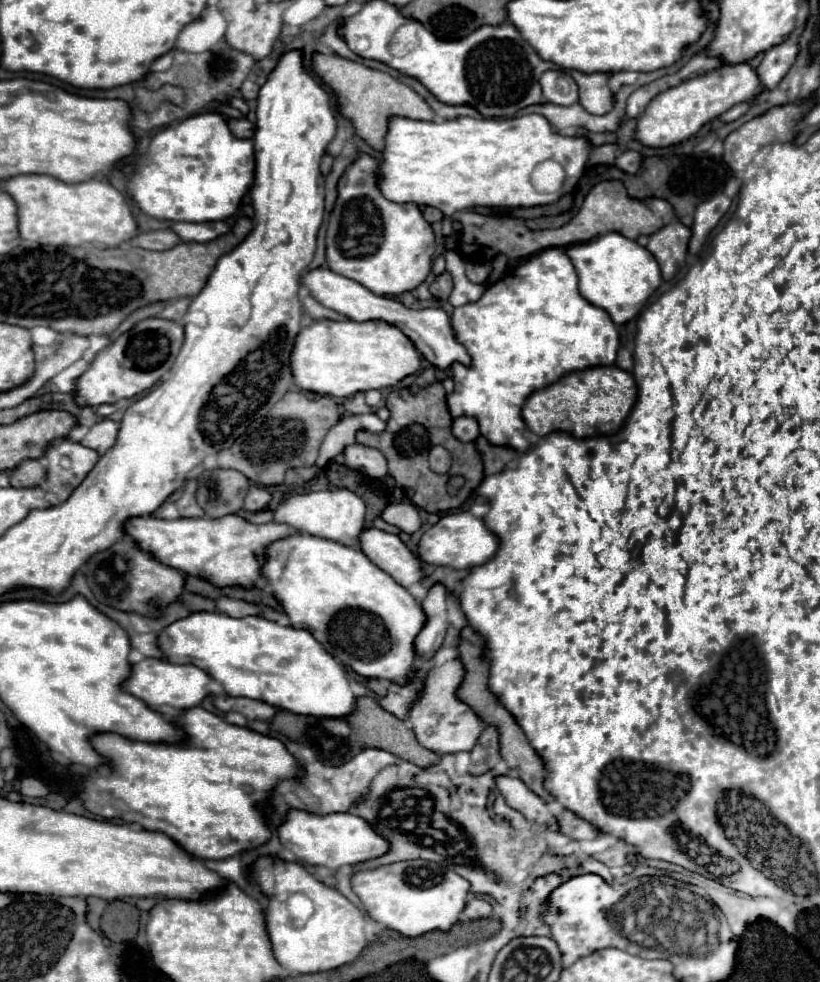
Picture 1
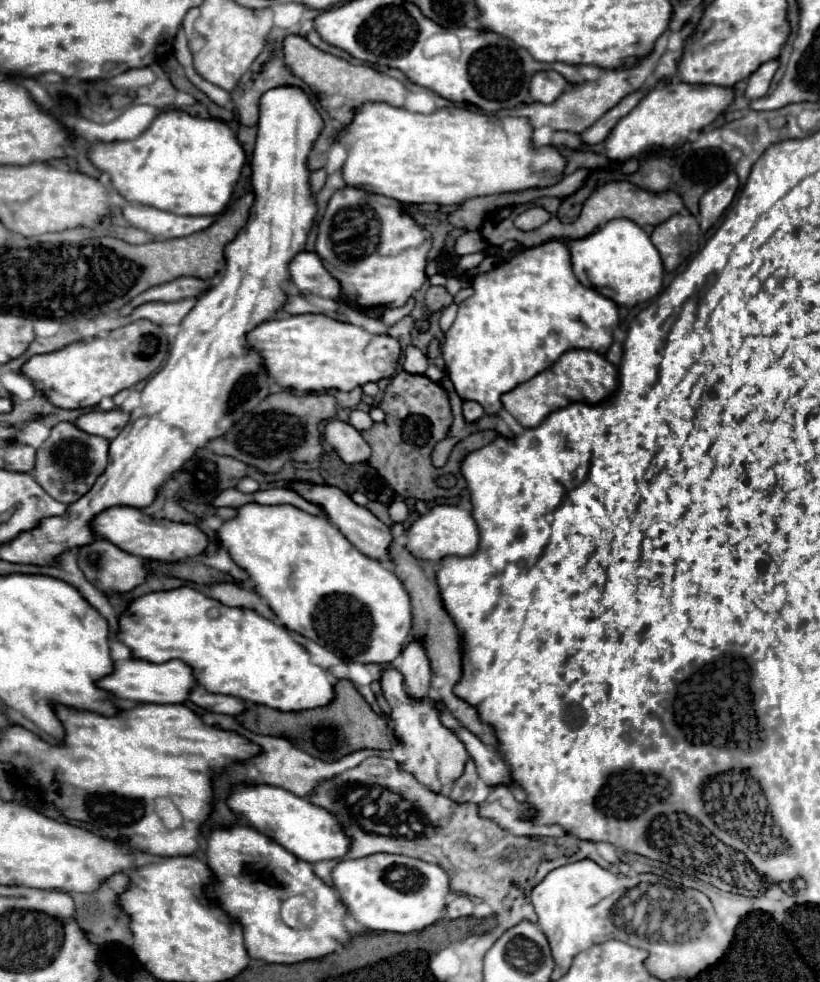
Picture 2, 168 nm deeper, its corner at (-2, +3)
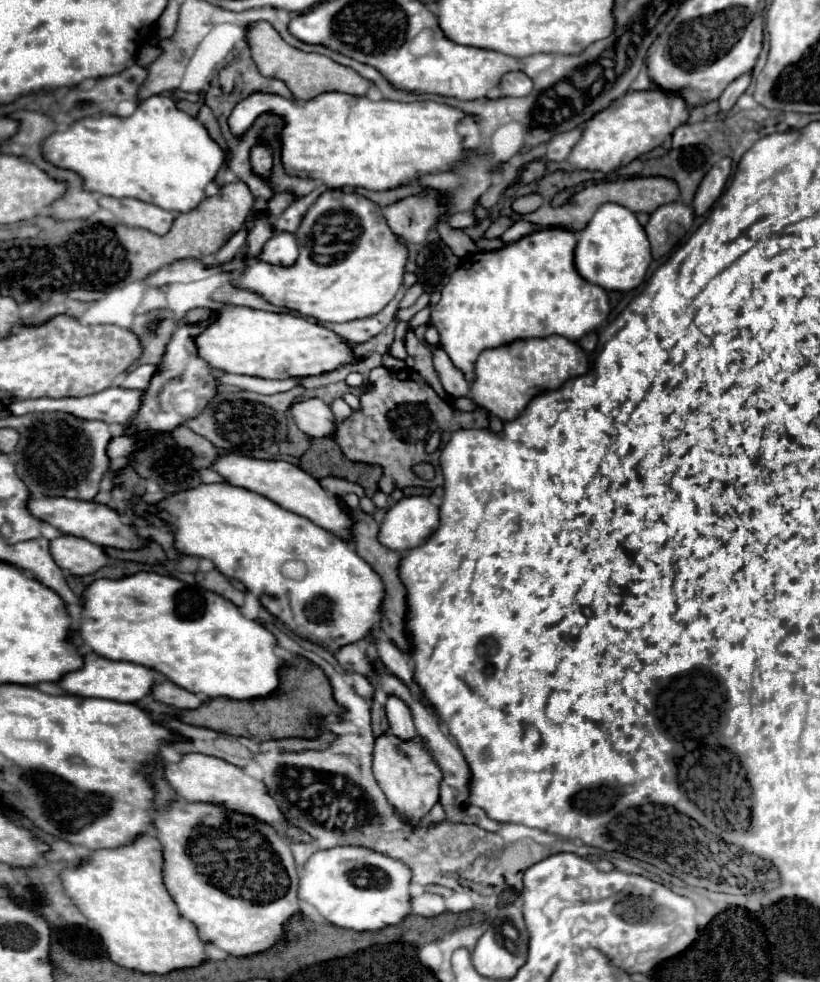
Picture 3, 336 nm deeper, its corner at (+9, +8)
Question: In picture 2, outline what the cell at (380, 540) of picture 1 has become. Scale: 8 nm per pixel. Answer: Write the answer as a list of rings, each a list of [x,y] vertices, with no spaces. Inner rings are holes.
[[[291,482],[287,484],[287,488],[295,490],[301,498],[309,500],[311,504],[317,504],[325,514],[327,518],[339,528],[339,532],[359,550],[363,552],[365,556],[369,558],[375,558],[375,560],[381,560],[381,562],[389,562],[389,544],[393,540],[391,532],[389,532],[389,526],[385,526],[379,518],[375,518],[367,508],[355,504],[343,490],[335,488],[335,486],[329,486],[329,484],[313,484],[313,482]]]

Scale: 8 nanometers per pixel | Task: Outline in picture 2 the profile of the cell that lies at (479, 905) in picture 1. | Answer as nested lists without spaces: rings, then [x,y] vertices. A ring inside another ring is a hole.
[[[453,896],[447,902],[445,908],[445,918],[461,918],[461,916],[471,916],[473,914],[473,900],[469,896]]]

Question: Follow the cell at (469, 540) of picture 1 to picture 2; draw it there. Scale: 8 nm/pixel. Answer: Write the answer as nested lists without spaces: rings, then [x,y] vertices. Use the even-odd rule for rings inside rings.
[[[441,504],[441,506],[433,506],[427,514],[419,516],[407,530],[409,536],[409,552],[421,560],[441,560],[447,554],[455,554],[455,556],[471,556],[477,550],[479,544],[479,530],[477,524],[471,516],[471,512],[461,510],[457,506],[449,506],[449,504]]]

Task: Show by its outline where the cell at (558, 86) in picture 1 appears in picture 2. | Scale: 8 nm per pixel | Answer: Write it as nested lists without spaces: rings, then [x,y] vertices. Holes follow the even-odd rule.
[[[537,72],[529,84],[529,94],[535,102],[551,104],[567,86],[567,80],[557,72]]]

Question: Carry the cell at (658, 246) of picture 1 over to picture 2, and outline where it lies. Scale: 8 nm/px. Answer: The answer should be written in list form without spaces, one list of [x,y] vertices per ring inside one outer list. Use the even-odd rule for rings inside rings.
[[[675,214],[655,226],[651,240],[663,258],[667,272],[673,272],[689,254],[699,248],[699,224],[691,214]]]

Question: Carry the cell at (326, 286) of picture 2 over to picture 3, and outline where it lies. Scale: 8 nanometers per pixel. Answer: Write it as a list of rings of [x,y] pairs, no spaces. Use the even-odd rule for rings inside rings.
[[[276,233],[262,249],[260,261],[290,267],[298,259],[298,243],[292,233]]]

